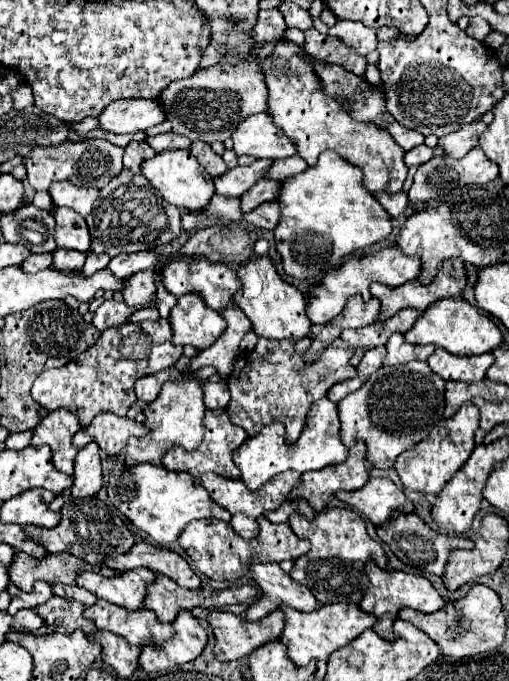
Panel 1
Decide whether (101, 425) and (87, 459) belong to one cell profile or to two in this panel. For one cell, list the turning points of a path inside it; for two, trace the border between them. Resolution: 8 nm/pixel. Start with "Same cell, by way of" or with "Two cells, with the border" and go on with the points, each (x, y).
Two cells, with the border (79, 449), (84, 448), (86, 444), (89, 444), (90, 442), (94, 441), (101, 448), (102, 454)

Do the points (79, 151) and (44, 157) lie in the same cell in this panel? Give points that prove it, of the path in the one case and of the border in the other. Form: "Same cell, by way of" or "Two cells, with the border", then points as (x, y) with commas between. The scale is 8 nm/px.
Same cell, by way of (53, 153)

